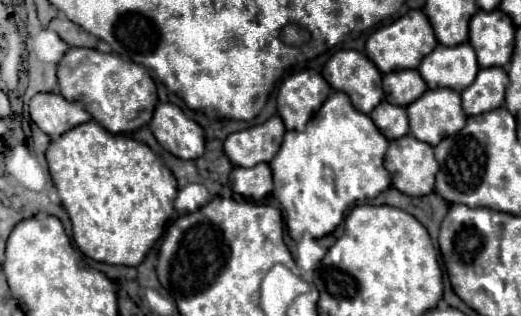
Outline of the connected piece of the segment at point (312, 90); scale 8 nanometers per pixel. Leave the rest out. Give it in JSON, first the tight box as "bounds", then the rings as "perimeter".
{"bounds":[276,69,332,131],"perimeter":[[[306,69],[286,77],[276,99],[278,115],[282,117],[286,129],[302,131],[330,91],[332,87],[316,69]]]}

